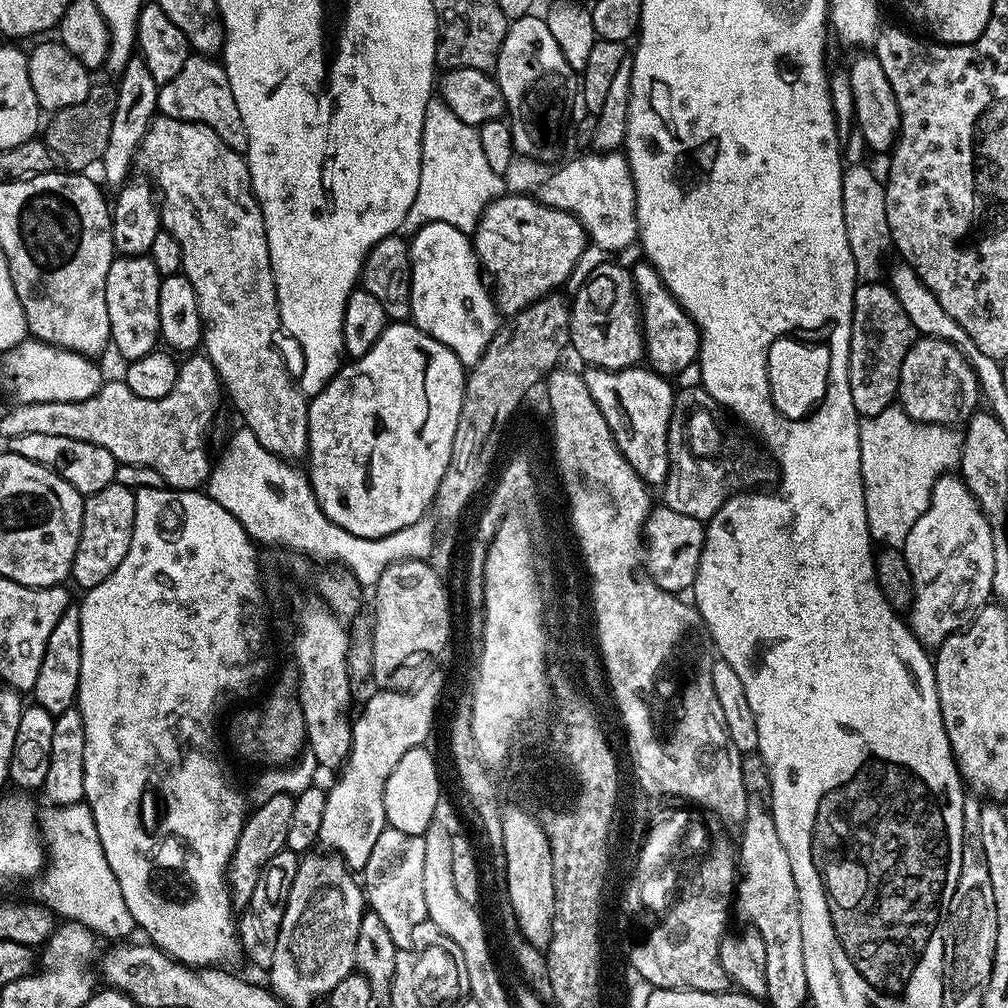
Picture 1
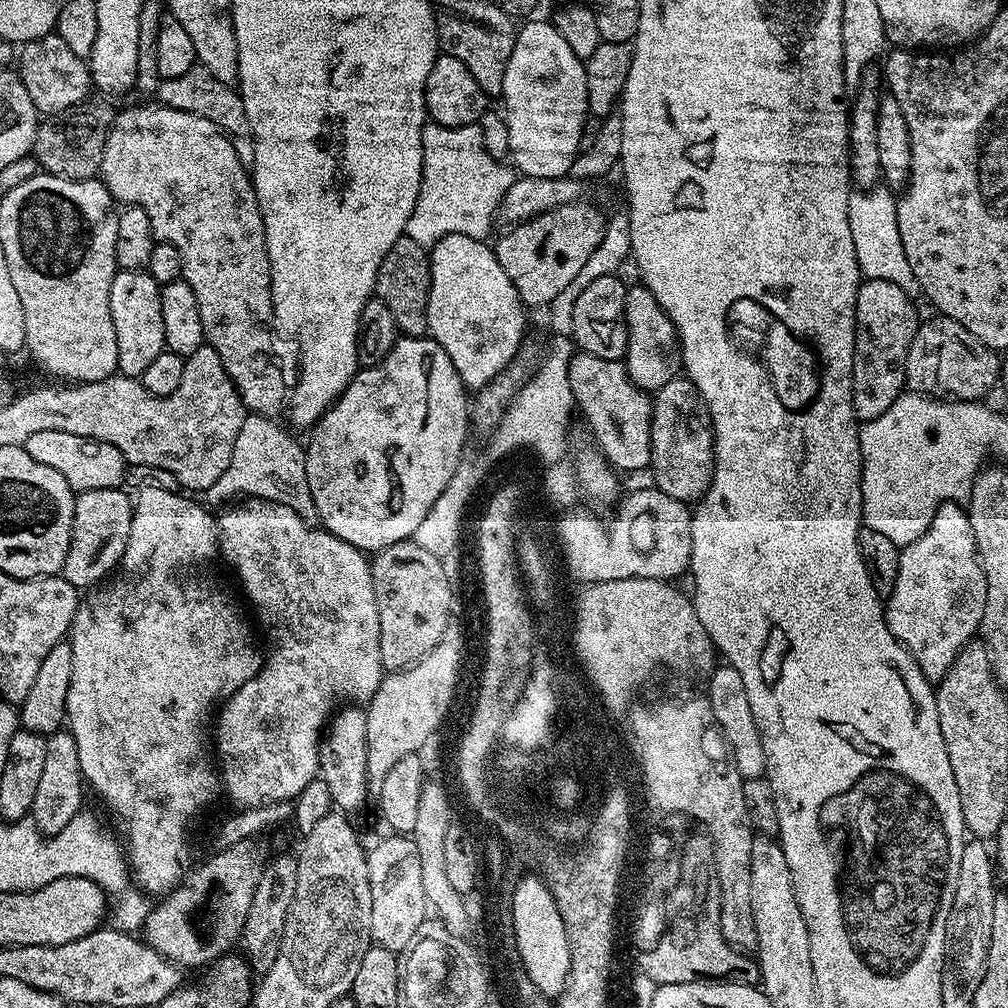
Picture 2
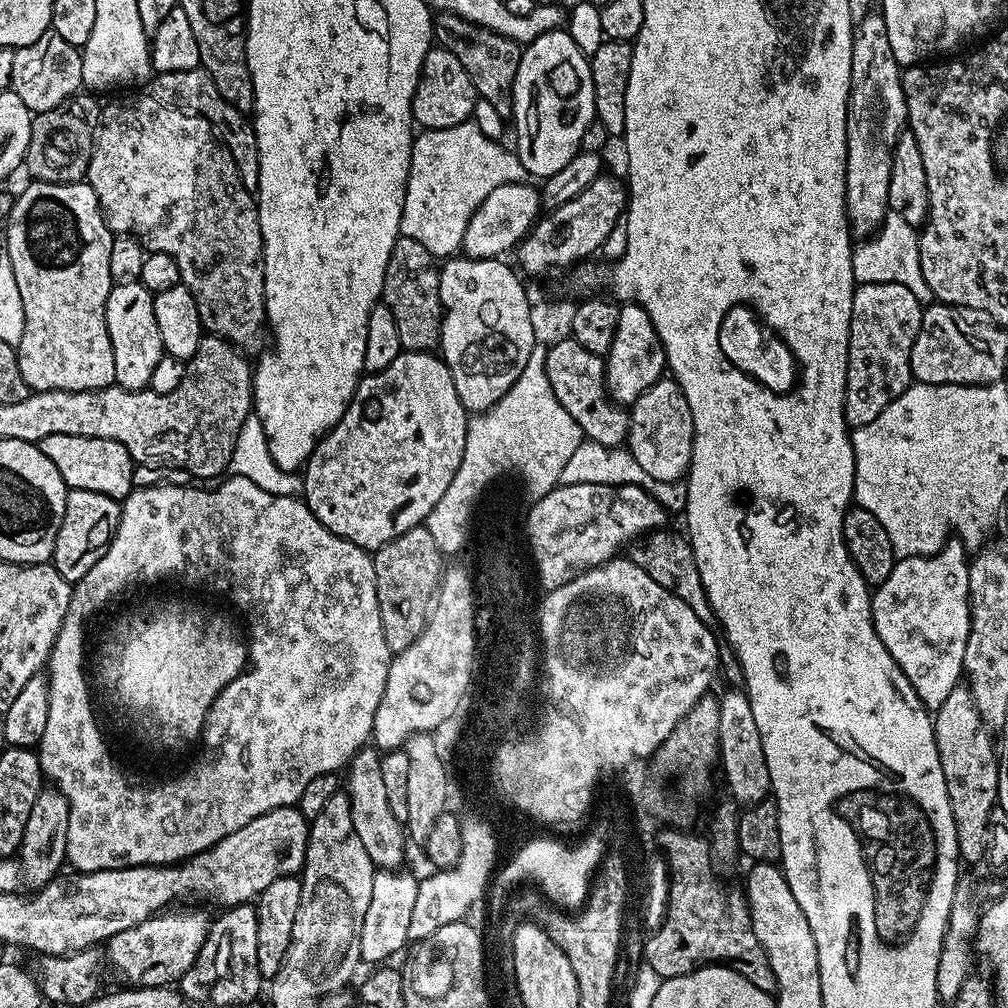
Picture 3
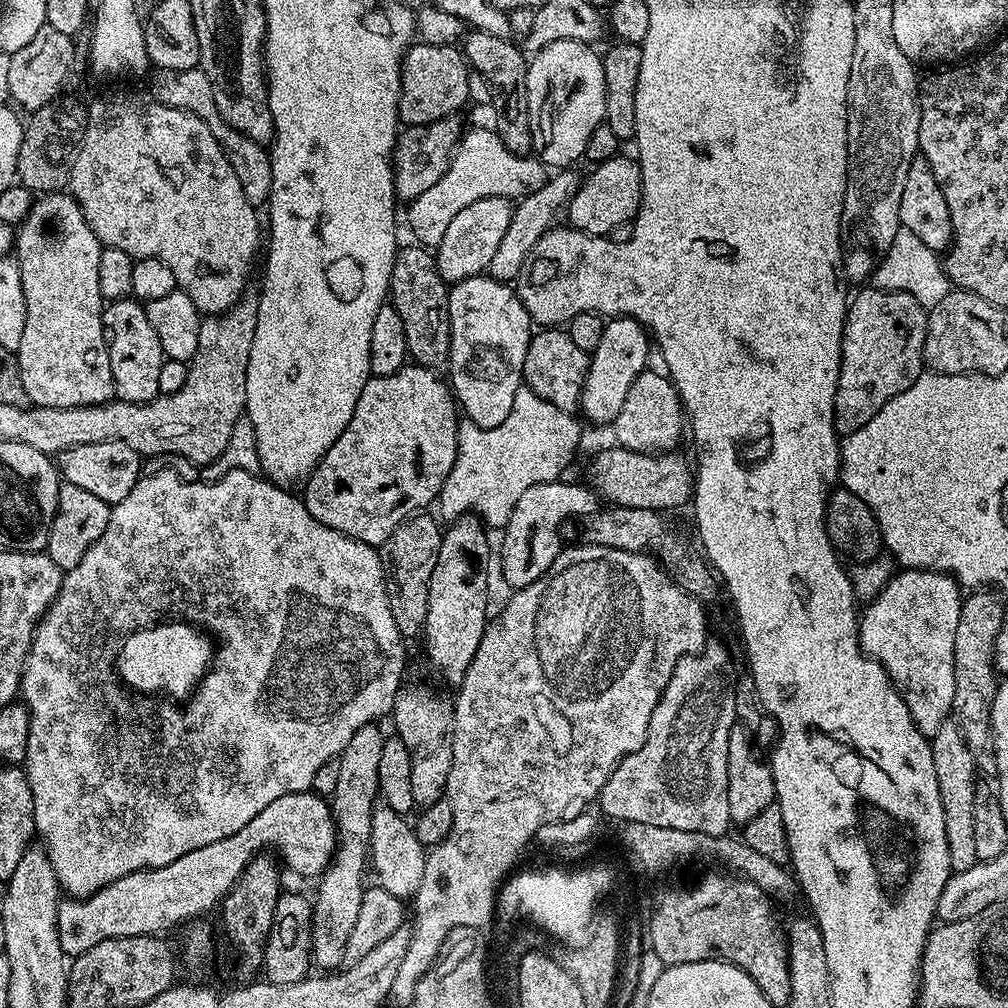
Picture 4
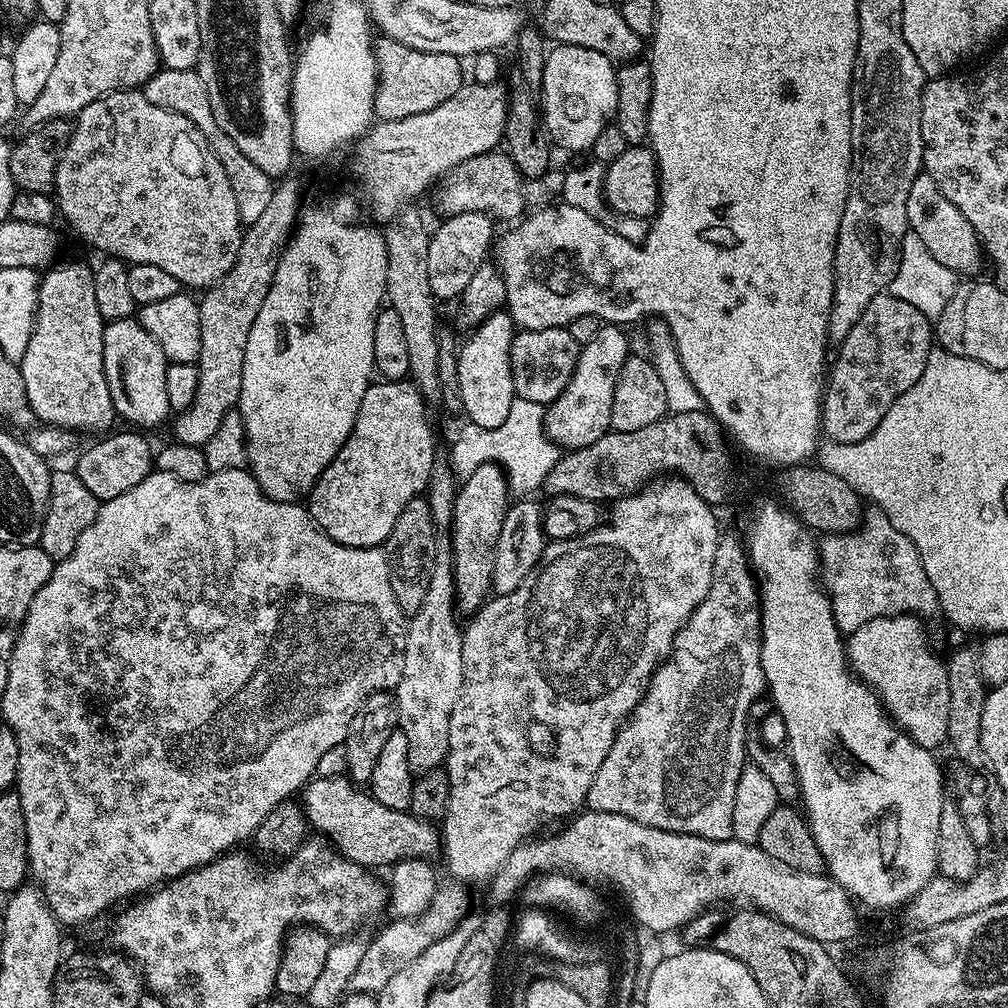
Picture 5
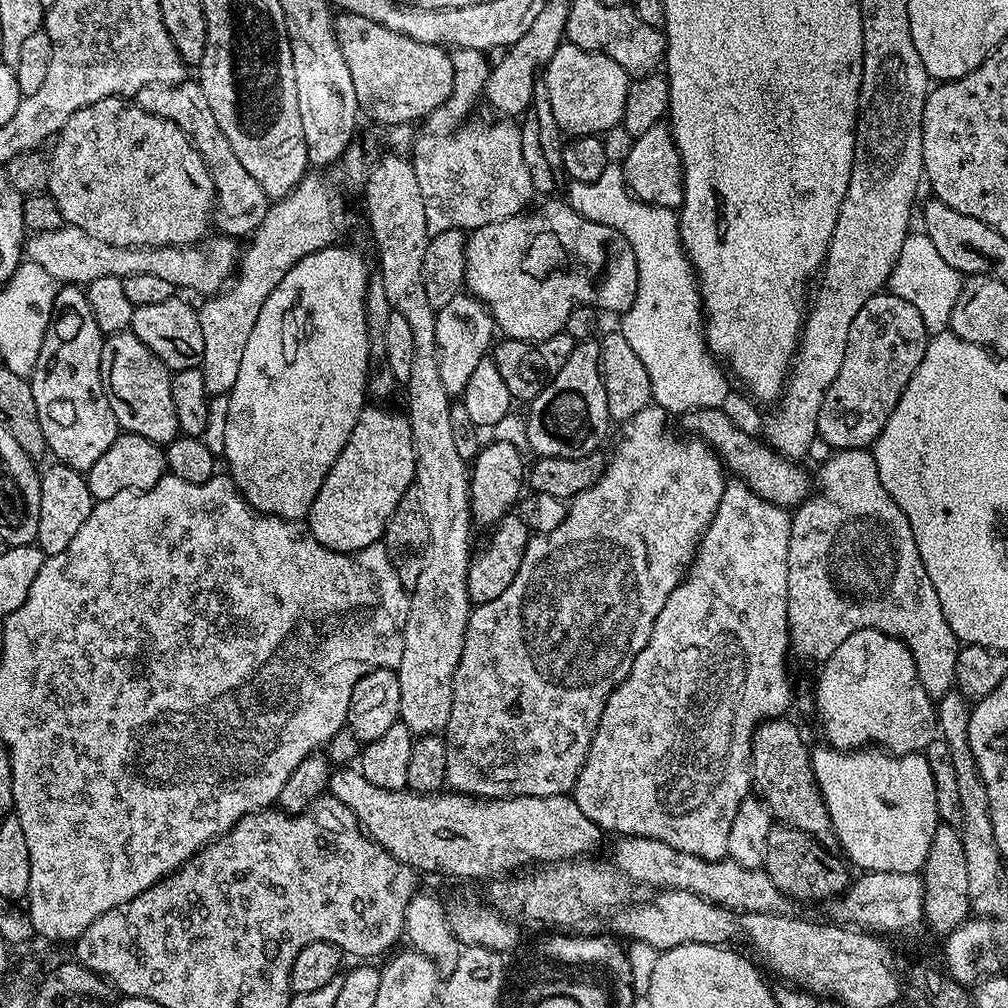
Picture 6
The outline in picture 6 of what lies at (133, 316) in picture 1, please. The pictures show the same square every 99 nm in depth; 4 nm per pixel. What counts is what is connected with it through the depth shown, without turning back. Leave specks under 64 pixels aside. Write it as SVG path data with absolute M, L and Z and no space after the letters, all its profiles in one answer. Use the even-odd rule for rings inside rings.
M132 331L105 335L100 373L106 402L110 402L110 410L114 410L123 431L150 438L161 446L178 436L178 414L174 414L174 398L170 395L172 372Z

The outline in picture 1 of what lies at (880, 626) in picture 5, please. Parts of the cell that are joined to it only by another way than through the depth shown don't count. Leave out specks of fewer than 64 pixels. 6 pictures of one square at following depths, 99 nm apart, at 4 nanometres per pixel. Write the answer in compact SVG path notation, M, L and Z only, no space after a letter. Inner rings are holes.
M956 474L939 476L934 482L930 502L924 513L914 522L906 542L902 546L906 566L910 566L912 579L912 606L906 620L912 633L925 646L938 646L950 634L969 624L979 608L993 599L992 583L994 582L994 540L993 527L984 517L980 503L970 494L964 481Z

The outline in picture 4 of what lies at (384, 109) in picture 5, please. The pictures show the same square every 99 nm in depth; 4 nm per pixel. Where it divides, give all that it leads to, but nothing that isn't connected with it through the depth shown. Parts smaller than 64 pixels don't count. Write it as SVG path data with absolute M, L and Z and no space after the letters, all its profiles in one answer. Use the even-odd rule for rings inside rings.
M413 43L404 54L404 63L400 66L400 119L408 126L423 126L430 122L456 116L463 104L469 103L467 80L470 65L464 58L463 51L451 44Z

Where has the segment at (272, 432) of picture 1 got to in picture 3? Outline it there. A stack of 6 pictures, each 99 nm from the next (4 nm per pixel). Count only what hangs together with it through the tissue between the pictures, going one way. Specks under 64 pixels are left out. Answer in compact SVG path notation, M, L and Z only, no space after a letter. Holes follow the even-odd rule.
M151 94L128 96L125 100L116 100L113 104L106 105L105 108L103 105L98 112L98 127L95 129L92 141L86 183L98 196L100 212L104 215L104 221L113 234L134 236L148 252L165 252L170 254L170 258L174 258L178 262L180 283L188 287L190 294L194 294L194 302L198 306L198 314L205 333L221 336L223 340L228 340L235 348L239 348L245 354L253 354L252 352L260 354L265 351L264 336L266 340L268 315L266 314L266 298L264 297L264 243L262 242L262 226L258 222L256 197L242 182L240 171L231 152L217 136L211 120L203 120L201 116L195 116L193 112L185 112L182 108L166 106L155 100Z

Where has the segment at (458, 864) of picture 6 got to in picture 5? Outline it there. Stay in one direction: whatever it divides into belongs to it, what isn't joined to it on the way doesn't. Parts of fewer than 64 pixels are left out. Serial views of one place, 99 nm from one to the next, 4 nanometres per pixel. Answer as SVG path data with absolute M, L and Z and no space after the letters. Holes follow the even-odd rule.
M347 775L343 776L316 776L308 781L302 789L302 807L304 809L304 819L308 822L313 829L316 828L321 837L327 838L334 845L337 852L340 852L348 860L353 860L355 864L361 864L364 868L369 870L377 870L385 864L391 866L397 860L422 860L425 858L432 858L432 855L439 853L442 848L442 836L438 831L437 825L431 820L423 820L421 816L412 815L411 811L399 812L398 810L390 810L390 806L382 806L382 802L378 802L372 796L371 791L365 790L363 787L357 786Z

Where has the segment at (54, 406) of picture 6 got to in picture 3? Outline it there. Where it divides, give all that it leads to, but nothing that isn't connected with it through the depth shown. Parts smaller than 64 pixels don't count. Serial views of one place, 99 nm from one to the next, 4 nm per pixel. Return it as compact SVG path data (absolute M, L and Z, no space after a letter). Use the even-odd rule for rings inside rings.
M38 180L29 185L13 199L6 221L8 229L3 233L18 294L22 298L22 314L26 314L22 342L15 345L18 370L22 370L22 378L32 392L85 392L111 388L116 384L116 375L114 350L106 330L106 298L110 298L114 283L110 274L110 246L114 234L104 221L98 196L88 183L51 184Z

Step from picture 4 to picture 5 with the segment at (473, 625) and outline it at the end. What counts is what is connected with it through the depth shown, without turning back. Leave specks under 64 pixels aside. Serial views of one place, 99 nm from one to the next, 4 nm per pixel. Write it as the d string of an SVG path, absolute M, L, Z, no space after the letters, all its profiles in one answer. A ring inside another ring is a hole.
M483 464L474 474L463 477L456 489L454 514L450 525L452 569L456 606L461 613L477 612L489 599L494 574L494 554L498 546L498 534L502 534L502 522L510 507L508 478L498 464Z

